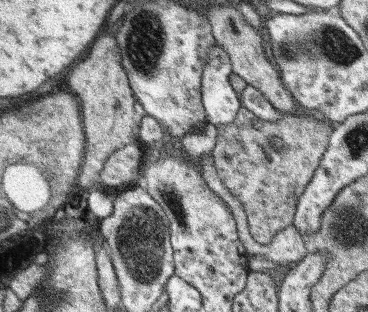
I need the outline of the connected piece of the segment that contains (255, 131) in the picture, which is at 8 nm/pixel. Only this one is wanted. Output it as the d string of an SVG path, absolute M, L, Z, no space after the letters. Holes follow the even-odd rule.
M240 107L233 121L215 128L214 170L242 204L252 239L259 244L270 243L278 231L292 225L297 199L316 173L329 145L332 123L310 112L285 114L276 121L266 121ZM270 139L284 142L285 148L277 149Z

